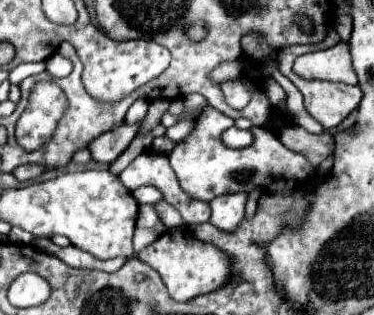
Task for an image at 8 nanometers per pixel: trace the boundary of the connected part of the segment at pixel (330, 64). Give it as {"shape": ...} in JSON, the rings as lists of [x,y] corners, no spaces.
{"shape":[[[346,41],[326,49],[300,55],[294,63],[294,71],[304,79],[320,79],[320,81],[336,81],[346,85],[358,85],[358,77],[352,69],[350,49]]]}

